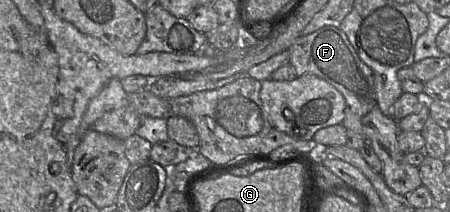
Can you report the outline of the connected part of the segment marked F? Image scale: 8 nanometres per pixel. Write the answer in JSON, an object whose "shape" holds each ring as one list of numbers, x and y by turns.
{"shape":[[324,26,315,32,302,35,289,48,290,64,295,68,297,77,312,74,333,87,345,99,345,117,342,125,347,131,363,135,362,118,377,105,374,75,358,56,346,34,334,26]]}

